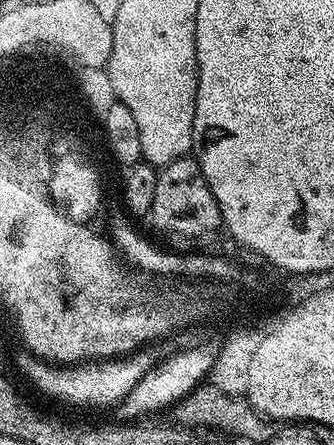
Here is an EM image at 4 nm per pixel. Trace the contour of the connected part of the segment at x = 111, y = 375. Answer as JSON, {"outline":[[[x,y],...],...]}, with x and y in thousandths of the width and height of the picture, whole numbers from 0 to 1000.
{"outline":[[[437,782],[398,789],[386,798],[365,800],[335,818],[293,822],[293,827],[257,827],[257,831],[216,831],[216,836],[174,836],[174,831],[144,831],[102,804],[72,791],[54,804],[60,827],[102,849],[102,858],[120,867],[117,888],[150,892],[162,899],[180,899],[192,908],[216,912],[246,912],[251,917],[347,917],[365,901],[398,881],[419,854],[437,840],[464,827],[473,813],[473,800]]]}

